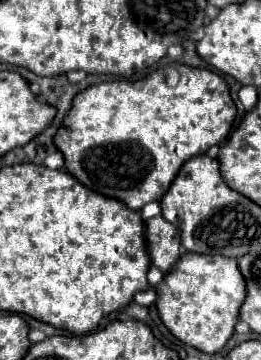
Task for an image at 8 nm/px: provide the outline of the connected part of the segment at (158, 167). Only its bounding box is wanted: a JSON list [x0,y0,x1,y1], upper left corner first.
[55,62,237,210]

